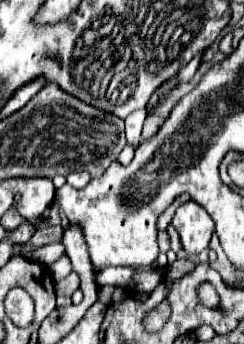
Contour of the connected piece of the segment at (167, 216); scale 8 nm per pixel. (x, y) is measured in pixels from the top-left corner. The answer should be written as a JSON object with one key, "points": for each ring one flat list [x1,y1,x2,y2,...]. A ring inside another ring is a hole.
{"points":[[185,193,185,195,179,195,179,197,165,209,165,213,159,215,159,219,157,219,157,227,167,227,167,225,171,223,171,219,173,219,177,207,179,207,181,203,185,203,185,201,189,201,189,195,187,195,187,193]]}

